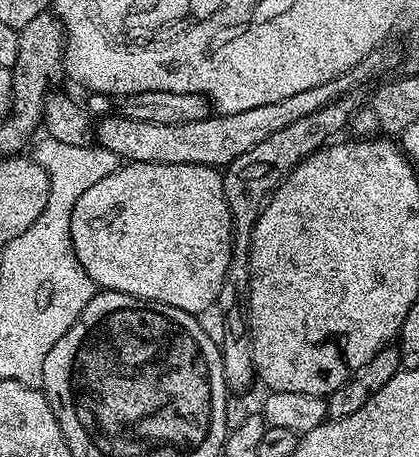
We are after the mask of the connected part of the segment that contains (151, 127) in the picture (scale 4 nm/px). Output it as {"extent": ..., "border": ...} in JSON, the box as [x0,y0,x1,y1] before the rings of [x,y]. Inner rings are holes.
{"extent":[94,44,402,168],"border":[[[381,44],[370,51],[352,70],[347,70],[342,76],[334,80],[326,80],[318,88],[306,88],[295,96],[286,100],[274,100],[274,104],[261,104],[258,108],[246,108],[246,112],[233,114],[220,114],[209,116],[202,120],[194,120],[186,124],[146,124],[146,120],[130,120],[123,118],[119,112],[113,112],[101,117],[94,126],[94,138],[101,142],[106,149],[117,159],[125,163],[145,162],[146,164],[202,164],[226,168],[242,152],[250,152],[250,148],[262,144],[274,132],[294,124],[294,120],[302,120],[304,116],[326,108],[326,104],[336,102],[346,94],[359,91],[363,82],[371,80],[375,74],[380,74],[392,61],[399,59],[402,54],[401,47]]]}

